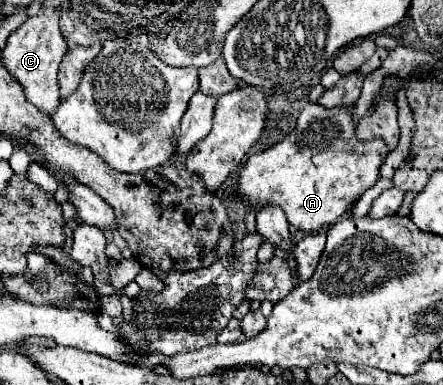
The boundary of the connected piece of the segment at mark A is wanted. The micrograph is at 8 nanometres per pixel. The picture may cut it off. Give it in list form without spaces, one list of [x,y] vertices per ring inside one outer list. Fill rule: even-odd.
[[[308,104],[298,116],[296,128],[282,142],[252,154],[246,160],[246,164],[240,168],[240,176],[236,184],[238,198],[254,210],[260,210],[262,206],[280,206],[288,222],[302,232],[320,232],[332,226],[336,220],[340,220],[342,214],[346,214],[346,210],[350,210],[350,204],[356,198],[360,198],[370,186],[376,184],[380,164],[388,156],[388,148],[384,140],[380,138],[372,142],[356,140],[352,114],[354,108],[332,110],[318,104]]]

